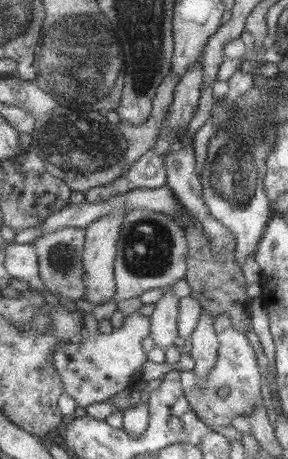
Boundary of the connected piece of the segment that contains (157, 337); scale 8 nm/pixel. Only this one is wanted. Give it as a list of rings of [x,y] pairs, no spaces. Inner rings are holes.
[[[167,289],[166,294],[156,304],[156,311],[150,318],[152,320],[151,338],[155,346],[166,352],[173,346],[175,339],[180,337],[178,322],[180,317],[181,297]]]

